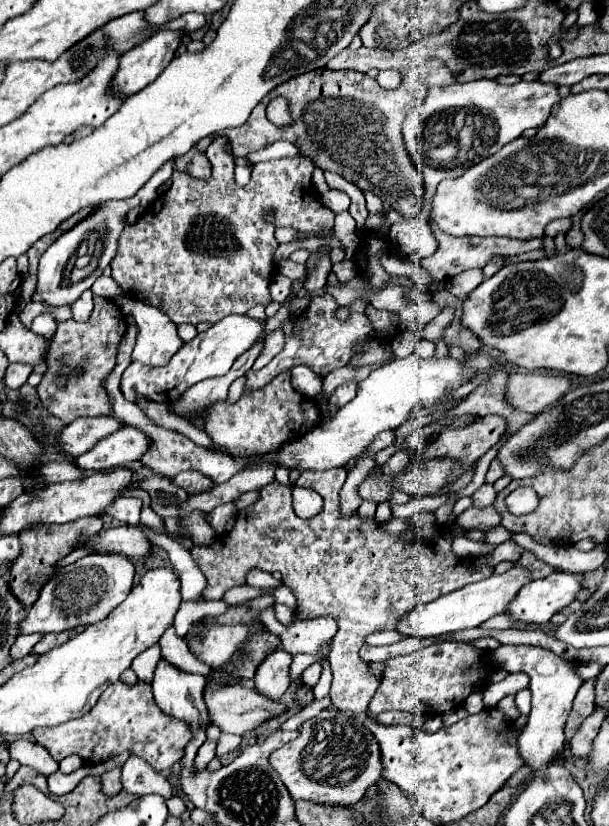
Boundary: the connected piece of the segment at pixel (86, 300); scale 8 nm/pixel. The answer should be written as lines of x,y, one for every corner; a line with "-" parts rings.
88,289
88,291
84,291
84,293
80,295
80,299
72,305
74,319
76,319
76,321
88,319
88,315
92,313
92,307
94,307
94,303
92,303
92,291

